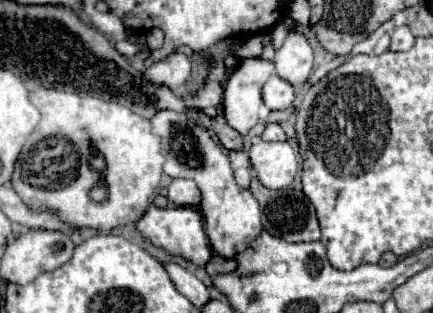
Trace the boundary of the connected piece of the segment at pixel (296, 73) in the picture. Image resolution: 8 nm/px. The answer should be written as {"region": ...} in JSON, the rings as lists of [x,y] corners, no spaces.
{"region":[[[289,30],[285,44],[275,52],[275,72],[291,86],[307,82],[313,68],[313,50],[307,38],[295,30]]]}

